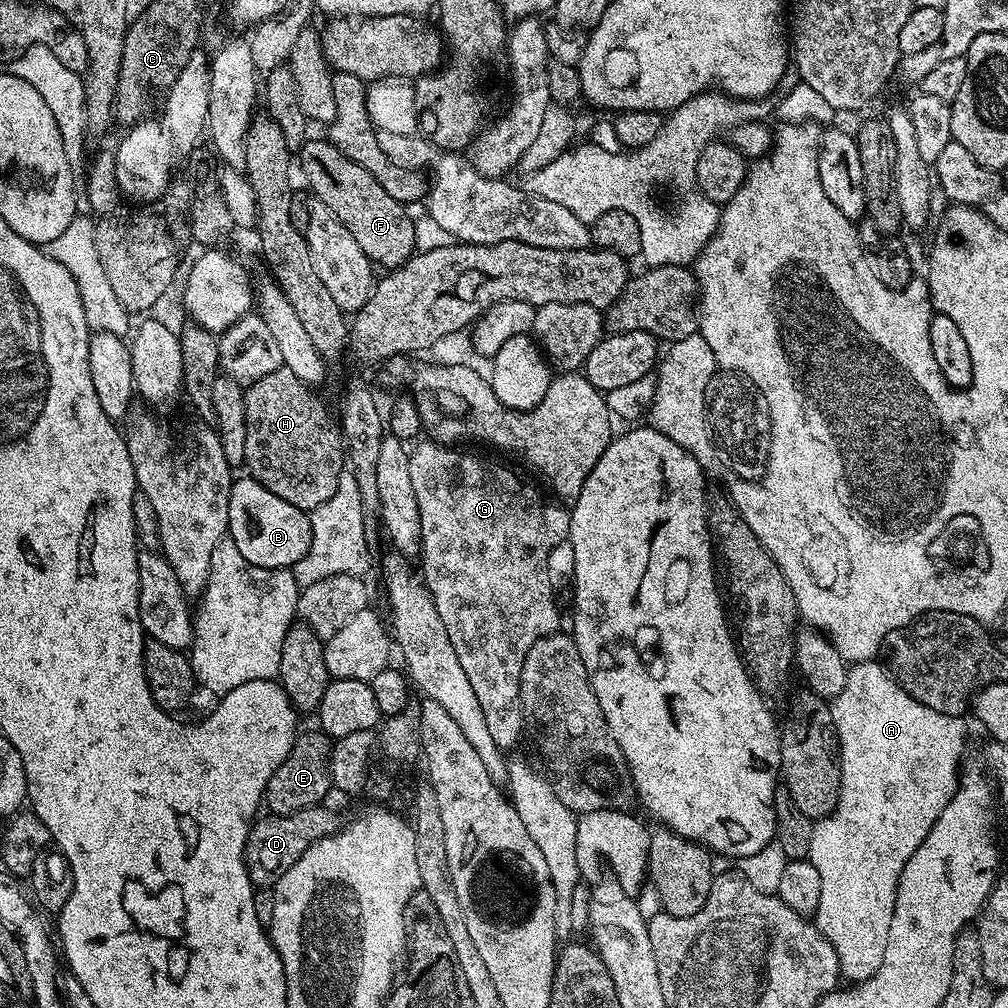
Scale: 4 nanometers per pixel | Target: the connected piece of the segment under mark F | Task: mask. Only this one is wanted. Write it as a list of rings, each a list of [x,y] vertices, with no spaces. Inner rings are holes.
[[[327,138],[305,139],[298,149],[298,172],[299,175],[300,172],[304,175],[304,180],[308,183],[309,190],[312,191],[311,195],[315,199],[321,200],[326,206],[330,206],[330,214],[334,214],[334,218],[338,218],[338,222],[342,222],[342,226],[346,226],[346,230],[350,230],[354,242],[358,242],[358,246],[362,246],[362,254],[366,254],[366,258],[371,260],[373,265],[380,267],[381,264],[381,269],[384,270],[398,268],[417,251],[413,213],[408,213],[411,211],[399,200],[390,198],[390,194],[386,194],[386,190],[382,190],[382,186],[378,186],[378,178],[374,178],[374,174],[370,174],[370,170],[366,170],[362,166],[358,166],[358,162],[346,158],[346,154],[342,154],[342,150],[338,150],[338,146],[334,146],[331,140]]]

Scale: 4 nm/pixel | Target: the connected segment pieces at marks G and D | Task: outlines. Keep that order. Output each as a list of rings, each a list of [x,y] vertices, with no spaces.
[[[431,438],[421,439],[416,446],[411,449],[408,461],[421,522],[418,568],[432,595],[438,618],[442,618],[442,626],[450,634],[454,654],[458,654],[458,662],[462,662],[474,694],[478,694],[478,706],[486,714],[490,735],[501,750],[509,750],[519,742],[520,731],[526,728],[524,707],[520,705],[520,679],[526,654],[538,638],[562,628],[560,608],[548,577],[548,559],[560,543],[568,540],[564,519],[570,512],[563,503],[547,500],[534,485],[527,484],[504,464],[483,460],[472,452],[459,452],[459,447],[438,444]]]
[[[324,807],[303,808],[285,816],[264,814],[253,823],[250,834],[246,838],[244,851],[244,865],[253,886],[272,888],[280,881],[282,874],[286,874],[286,870],[290,870],[290,866],[294,866],[294,862],[302,858],[302,854],[311,844],[326,836],[335,836],[340,831],[342,820]]]

